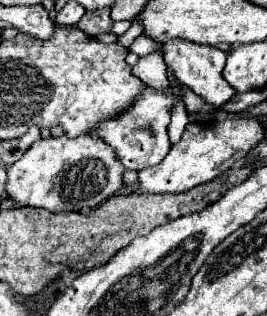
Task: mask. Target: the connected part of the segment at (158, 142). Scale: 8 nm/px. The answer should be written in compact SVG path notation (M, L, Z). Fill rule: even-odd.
M147 86L143 96L123 116L115 118L115 120L99 122L99 126L93 128L91 134L97 134L99 138L103 138L115 150L115 154L119 156L119 160L123 162L123 166L127 170L139 172L143 168L155 166L167 156L167 152L171 148L171 142L167 136L167 126L169 126L169 108L175 98L181 98L181 92L175 86L171 86L169 92L165 92L165 94Z

